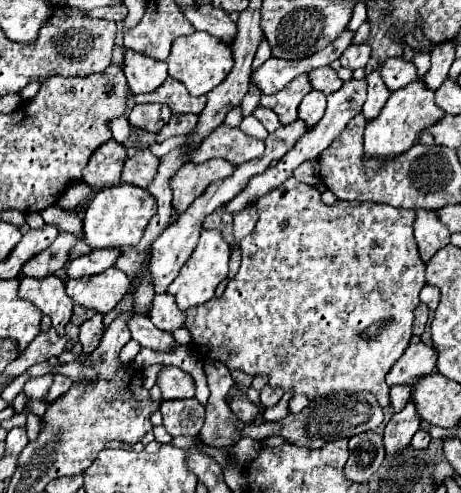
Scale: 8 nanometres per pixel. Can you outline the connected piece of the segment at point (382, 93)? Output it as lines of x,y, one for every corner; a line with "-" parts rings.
378,65
372,73
368,73
366,77
366,83
368,83
368,97
366,97
366,103
364,103
364,117
370,121
372,117
376,117
380,113
380,109
384,107
384,103
388,101
390,97
390,89
384,85
382,77
380,77
380,69
382,65

